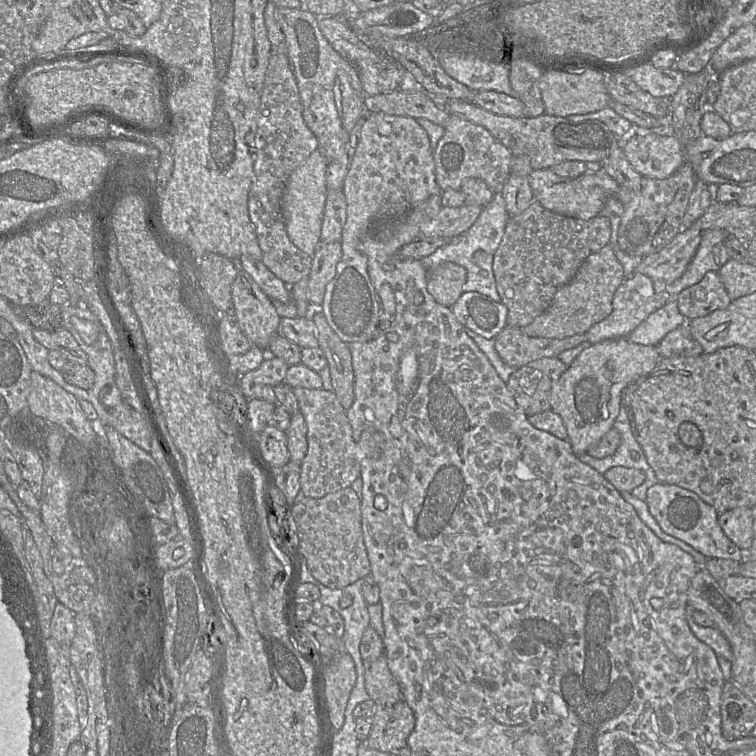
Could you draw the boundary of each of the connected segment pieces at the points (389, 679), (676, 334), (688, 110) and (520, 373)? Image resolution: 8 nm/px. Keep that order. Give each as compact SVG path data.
M385 655L374 661L363 661L365 689L371 702L398 701L403 699L399 685L391 674Z
M688 323L670 331L659 343L661 358L692 357L704 353L702 346L692 338Z
M708 63L700 72L686 75L684 83L671 99L671 125L674 136L682 145L702 136L700 121L711 104L707 103L707 90L719 74Z
M543 357L516 369L506 385L527 416L550 409L553 385L568 366L558 357Z

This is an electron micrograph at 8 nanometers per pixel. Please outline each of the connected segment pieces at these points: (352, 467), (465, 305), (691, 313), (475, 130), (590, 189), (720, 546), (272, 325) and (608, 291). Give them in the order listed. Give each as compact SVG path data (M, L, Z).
M323 388L292 390L307 425L307 452L300 466L300 493L305 497L321 498L350 487L360 476L361 461L366 456L353 440L352 427L336 394Z
M463 292L451 310L460 324L486 339L494 339L507 325L506 306L479 292Z
M714 271L707 272L700 282L685 288L677 297L679 312L687 321L724 309L731 301L719 274Z
M450 114L444 127L444 135L434 150L435 177L438 187L460 190L466 178L483 180L493 194L502 193L504 184L510 176L512 153L484 127L470 120Z
M603 169L586 171L583 175L566 179L563 182L549 186L534 196L544 208L567 217L588 220L597 216L603 209L609 197L617 197L620 185Z
M656 483L647 490L645 502L660 528L709 558L743 562L742 550L723 532L718 512L694 492L674 484Z
M242 269L232 283L231 297L240 329L253 346L267 351L271 338L278 333L281 320L272 300Z
M609 242L599 251L589 255L580 265L573 279L558 289L549 307L530 324L521 328L530 337L562 339L576 334L584 334L597 322L606 318L612 311L612 299L615 291L625 279L624 269L616 258Z

